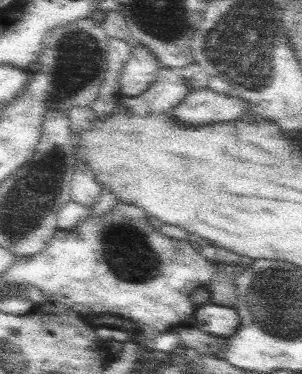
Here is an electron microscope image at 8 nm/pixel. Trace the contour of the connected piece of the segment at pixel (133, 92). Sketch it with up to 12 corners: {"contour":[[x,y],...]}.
{"contour":[[134,43],[120,75],[122,96],[141,96],[162,67],[146,45]]}

